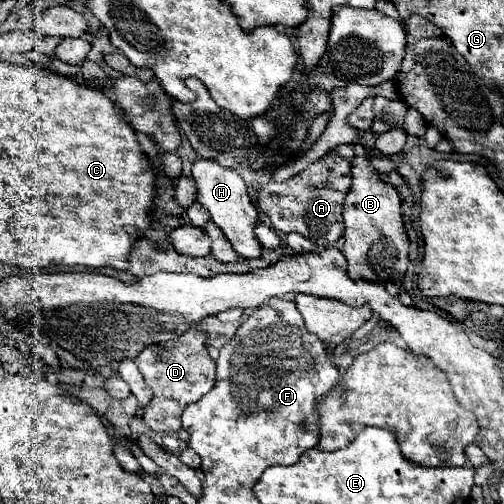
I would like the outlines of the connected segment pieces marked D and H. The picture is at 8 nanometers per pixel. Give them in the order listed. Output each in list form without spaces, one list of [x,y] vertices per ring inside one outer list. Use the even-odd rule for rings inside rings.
[[[196,325],[178,337],[178,341],[166,341],[160,345],[146,347],[138,357],[136,365],[142,371],[146,383],[154,391],[154,399],[144,409],[144,423],[158,433],[180,431],[180,415],[190,405],[196,403],[214,387],[216,363],[206,351],[206,335],[196,329]]]
[[[198,159],[194,163],[192,177],[198,185],[196,201],[210,211],[212,221],[228,237],[234,251],[244,259],[258,259],[262,255],[262,245],[256,239],[254,227],[260,219],[258,219],[256,207],[250,201],[250,195],[248,195],[248,189],[246,189],[246,183],[242,181],[242,177],[234,169],[226,169],[222,165],[216,165],[216,161],[204,161],[204,159]]]

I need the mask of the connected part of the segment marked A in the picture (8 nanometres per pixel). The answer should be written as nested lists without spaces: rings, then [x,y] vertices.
[[[334,153],[324,155],[320,161],[312,163],[302,173],[294,175],[284,183],[268,183],[256,195],[256,207],[266,213],[272,221],[272,227],[280,233],[298,233],[316,243],[318,249],[326,249],[342,237],[342,203],[346,191],[350,189],[352,167],[348,159],[342,159]]]

